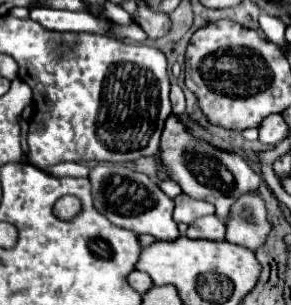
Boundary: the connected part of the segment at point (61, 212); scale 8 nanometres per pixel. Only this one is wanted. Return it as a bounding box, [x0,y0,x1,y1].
[55,196,81,220]

